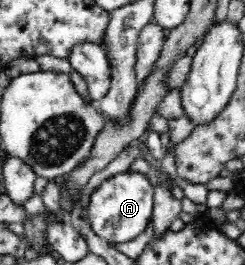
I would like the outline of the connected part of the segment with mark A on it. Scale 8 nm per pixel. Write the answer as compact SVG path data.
M138 170L119 172L105 179L92 193L86 212L91 229L109 243L129 242L137 238L152 218L154 186Z

